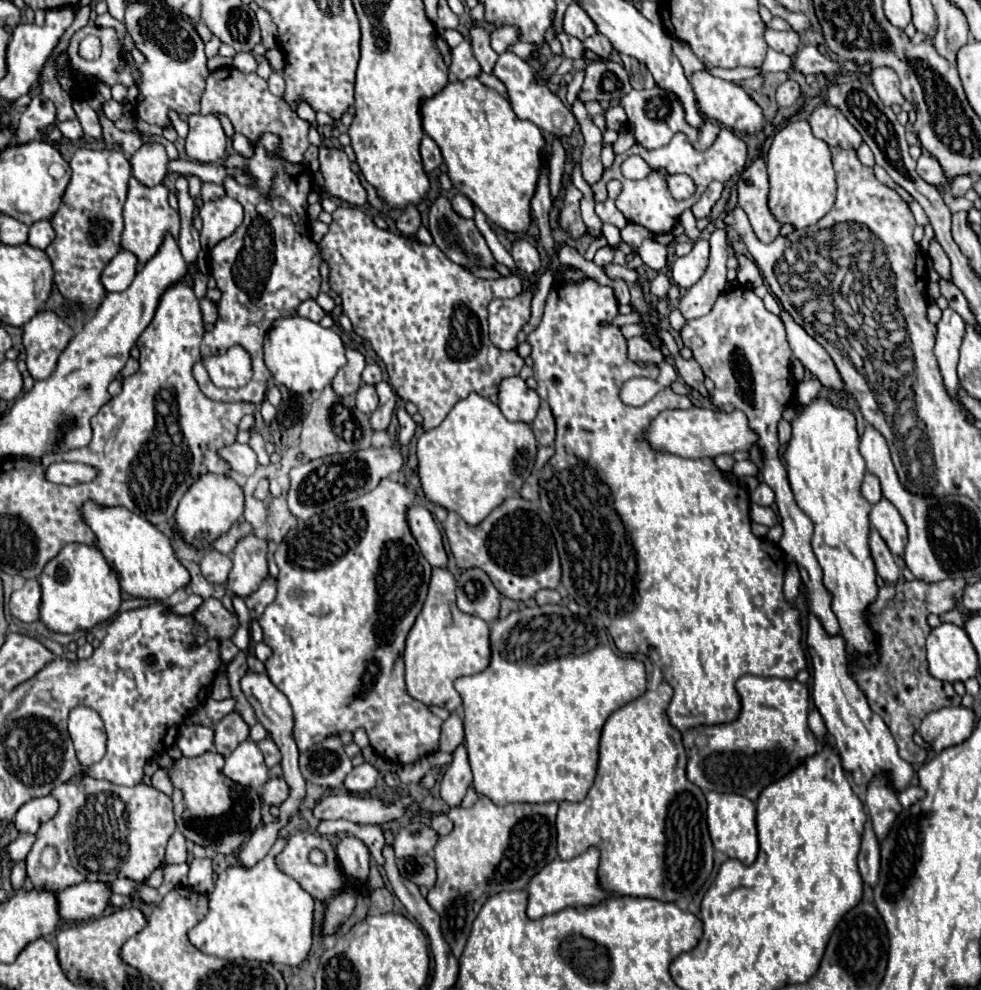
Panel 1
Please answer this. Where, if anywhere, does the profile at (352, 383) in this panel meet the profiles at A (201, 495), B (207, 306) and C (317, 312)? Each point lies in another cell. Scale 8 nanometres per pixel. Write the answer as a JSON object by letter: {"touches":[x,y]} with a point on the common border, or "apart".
{"A":"apart","B":"apart","C":"apart"}

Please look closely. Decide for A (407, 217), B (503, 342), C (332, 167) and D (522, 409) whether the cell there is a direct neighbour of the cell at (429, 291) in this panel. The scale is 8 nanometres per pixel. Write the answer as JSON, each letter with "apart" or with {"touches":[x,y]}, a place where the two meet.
{"A":{"touches":[404,234]},"B":{"touches":[488,324]},"C":{"touches":[351,204]},"D":{"touches":[501,381]}}

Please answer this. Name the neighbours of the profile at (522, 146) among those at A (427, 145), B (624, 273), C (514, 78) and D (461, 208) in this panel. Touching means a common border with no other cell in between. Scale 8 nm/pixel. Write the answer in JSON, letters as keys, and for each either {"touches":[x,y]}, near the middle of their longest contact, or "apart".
{"A":{"touches":[436,143]},"B":"apart","C":{"touches":[522,118]},"D":{"touches":[465,196]}}

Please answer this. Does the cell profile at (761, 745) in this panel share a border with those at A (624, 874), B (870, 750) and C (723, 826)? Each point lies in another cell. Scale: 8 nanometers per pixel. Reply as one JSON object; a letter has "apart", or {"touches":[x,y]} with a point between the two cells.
{"A":{"touches":[686,766]},"B":{"touches":[810,694]},"C":{"touches":[732,792]}}

